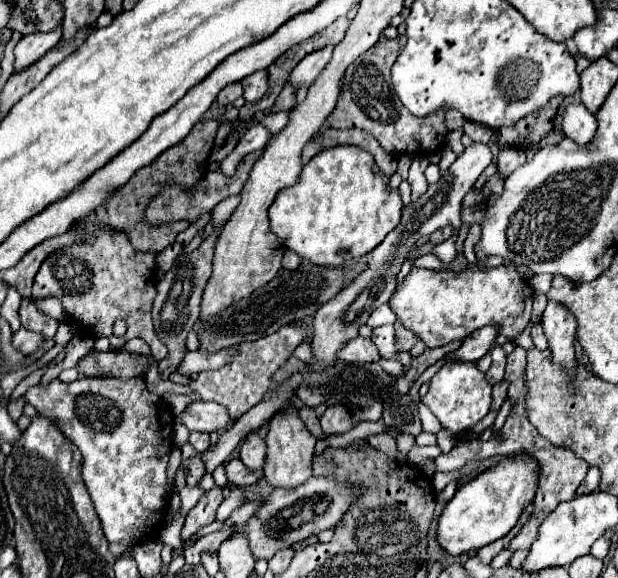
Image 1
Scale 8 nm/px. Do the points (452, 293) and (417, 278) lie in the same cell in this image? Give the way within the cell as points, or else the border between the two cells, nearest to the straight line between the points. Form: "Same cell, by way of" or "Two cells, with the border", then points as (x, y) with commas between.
Same cell, by way of (435, 286)

